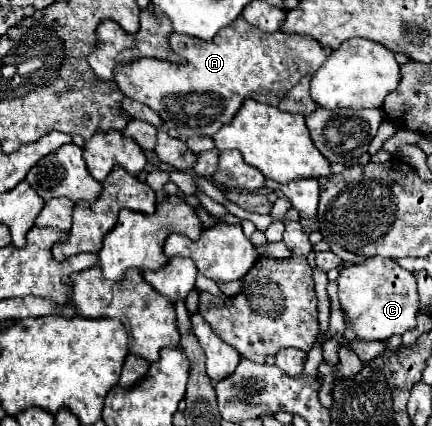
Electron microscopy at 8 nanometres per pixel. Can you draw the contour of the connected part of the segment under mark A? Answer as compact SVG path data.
M244 17L220 29L212 43L172 33L170 45L186 59L186 65L138 59L136 63L120 65L114 81L126 97L152 107L178 137L212 137L222 125L234 119L246 99L278 105L288 89L302 77L312 75L332 53L330 47L320 47L320 43L306 35L284 35L282 31L260 33Z

